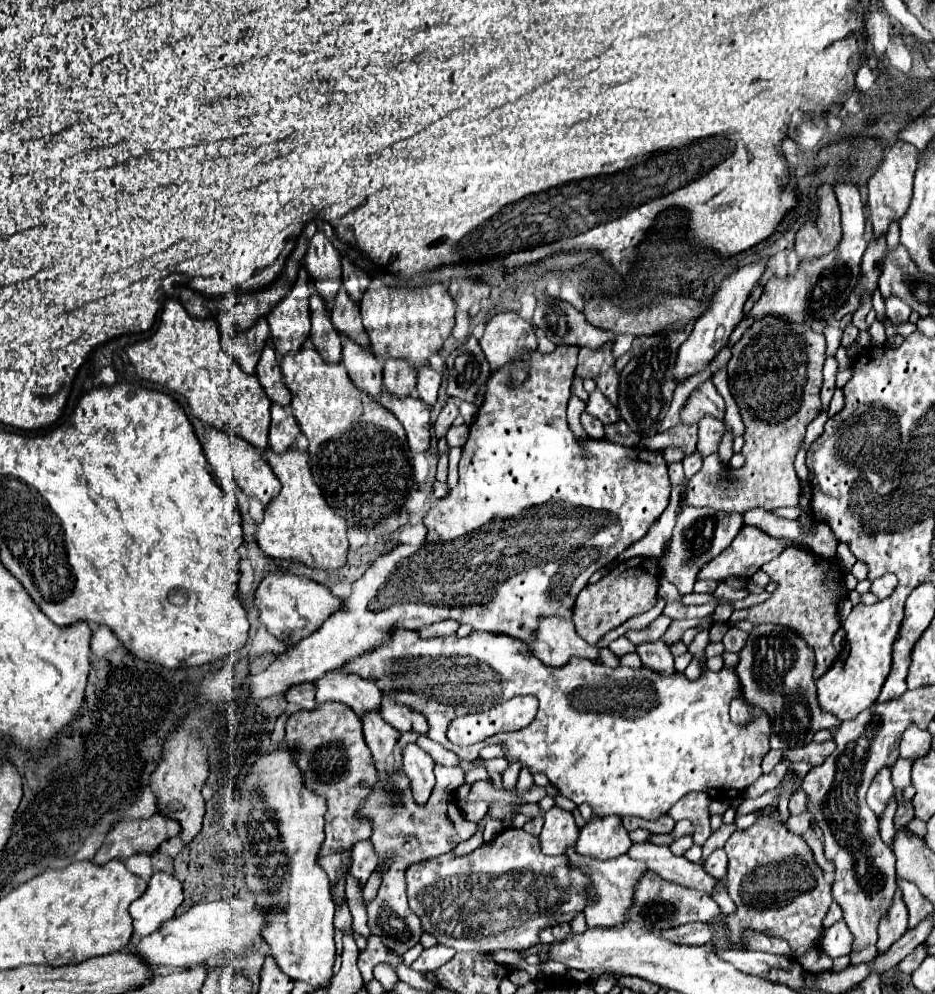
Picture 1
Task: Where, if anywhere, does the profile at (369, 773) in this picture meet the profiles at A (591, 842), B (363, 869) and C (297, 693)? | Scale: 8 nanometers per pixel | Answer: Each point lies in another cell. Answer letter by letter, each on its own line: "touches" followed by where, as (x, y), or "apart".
A: apart
B: touches (357, 842)
C: touches (304, 709)

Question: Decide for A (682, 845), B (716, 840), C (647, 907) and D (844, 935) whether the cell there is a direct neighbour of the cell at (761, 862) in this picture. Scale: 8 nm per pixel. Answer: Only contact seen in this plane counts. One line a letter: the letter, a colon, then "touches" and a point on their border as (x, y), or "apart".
A: apart
B: touches (728, 838)
C: touches (690, 922)
D: touches (820, 938)

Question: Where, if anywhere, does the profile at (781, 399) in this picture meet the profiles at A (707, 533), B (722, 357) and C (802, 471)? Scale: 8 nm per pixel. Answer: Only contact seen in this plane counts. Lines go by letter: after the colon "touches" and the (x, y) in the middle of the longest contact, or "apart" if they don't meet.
A: touches (734, 511)
B: touches (730, 357)
C: touches (794, 459)

